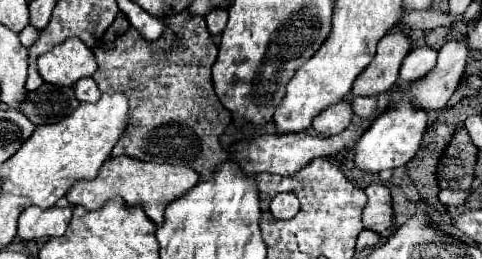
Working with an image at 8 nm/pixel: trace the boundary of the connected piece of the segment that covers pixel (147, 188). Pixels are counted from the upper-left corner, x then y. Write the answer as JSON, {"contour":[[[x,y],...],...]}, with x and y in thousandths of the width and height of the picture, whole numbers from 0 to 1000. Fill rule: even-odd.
{"contour":[[[228,606],[203,683],[195,699],[183,699],[174,714],[154,714],[137,768],[145,792],[170,792],[183,815],[207,807],[224,768],[253,761],[270,799],[295,799],[311,853],[332,869],[340,853],[340,807],[353,776],[382,753],[386,730],[394,730],[402,707],[411,707],[415,683],[402,653],[386,637],[344,637],[344,629],[303,629],[274,606]]]}

